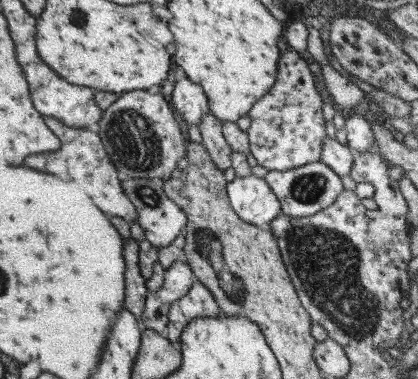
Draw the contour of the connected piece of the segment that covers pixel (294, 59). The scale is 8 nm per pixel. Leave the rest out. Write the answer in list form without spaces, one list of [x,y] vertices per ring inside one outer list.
[[[287,45],[285,51],[281,51],[273,87],[248,111],[251,122],[246,132],[250,153],[261,167],[283,171],[320,161],[322,143],[327,138],[322,112],[325,98],[318,92],[312,72],[299,52]]]

